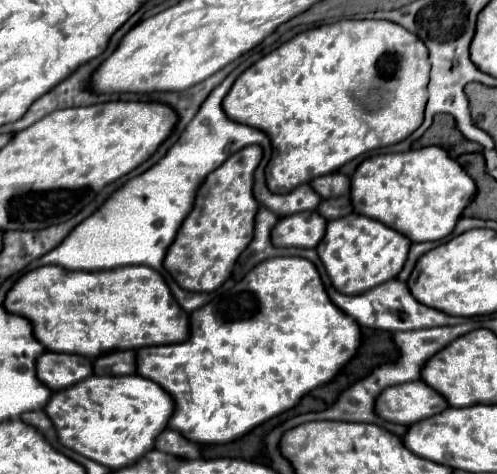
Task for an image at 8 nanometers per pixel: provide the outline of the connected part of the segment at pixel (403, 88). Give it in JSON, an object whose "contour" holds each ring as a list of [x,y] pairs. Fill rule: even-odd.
{"contour":[[[339,20],[339,22],[335,22],[335,24],[325,24],[325,26],[319,26],[319,28],[313,28],[313,30],[307,30],[307,32],[301,32],[301,34],[297,34],[297,36],[295,36],[295,38],[293,38],[293,40],[289,40],[289,42],[285,42],[285,44],[283,44],[283,46],[279,46],[279,48],[275,48],[275,50],[273,50],[273,52],[271,52],[271,54],[267,54],[267,56],[263,56],[263,58],[261,58],[261,60],[257,60],[257,62],[255,62],[255,64],[253,64],[253,66],[251,66],[251,68],[247,68],[247,70],[245,70],[245,72],[243,72],[243,74],[241,74],[241,76],[239,76],[239,78],[237,78],[237,80],[235,80],[235,84],[233,84],[233,86],[231,86],[231,90],[229,90],[229,94],[227,94],[227,96],[225,96],[225,100],[223,100],[223,110],[225,110],[225,114],[227,114],[227,116],[229,116],[229,118],[231,118],[231,120],[235,120],[235,122],[239,122],[239,124],[247,124],[247,126],[253,126],[253,128],[257,128],[257,130],[261,130],[261,132],[265,132],[265,134],[267,134],[267,136],[269,136],[269,138],[271,138],[271,144],[273,144],[273,160],[271,160],[271,162],[269,162],[269,164],[267,164],[267,170],[265,170],[265,176],[267,176],[267,186],[269,186],[269,190],[271,190],[271,192],[277,192],[277,194],[285,194],[285,192],[291,192],[291,190],[293,190],[293,188],[297,188],[297,186],[301,186],[301,184],[307,184],[307,182],[301,182],[301,180],[315,180],[315,178],[317,178],[317,176],[325,176],[325,174],[331,174],[331,172],[337,172],[337,170],[339,170],[339,168],[341,168],[341,166],[343,166],[343,164],[347,164],[347,162],[351,162],[351,160],[353,160],[353,158],[357,158],[357,156],[361,156],[361,154],[365,154],[365,152],[371,152],[371,150],[379,150],[379,148],[385,148],[385,146],[393,146],[393,144],[397,144],[397,142],[403,142],[403,140],[405,140],[405,138],[407,138],[407,136],[411,136],[411,132],[415,132],[415,130],[417,130],[417,128],[419,128],[419,126],[421,126],[421,122],[423,122],[423,112],[425,112],[425,104],[427,104],[427,84],[429,84],[429,68],[431,68],[431,64],[429,64],[429,54],[427,54],[427,46],[425,46],[425,44],[423,44],[423,42],[421,42],[421,40],[419,40],[419,38],[417,38],[417,36],[415,36],[415,34],[413,34],[413,32],[407,32],[407,30],[405,30],[405,28],[401,28],[401,26],[399,26],[399,24],[395,24],[395,22],[389,22],[389,20]],[[389,56],[391,56],[391,58],[393,58],[393,74],[391,74],[391,78],[389,78]],[[373,84],[377,84],[377,86],[381,86],[381,88],[383,88],[383,90],[385,90],[385,92],[387,92],[387,100],[385,100],[385,102],[387,102],[387,104],[385,104],[385,106],[383,106],[383,108],[381,108],[381,104],[383,104],[383,98],[385,98],[385,92],[383,92],[383,90],[381,90],[381,88],[371,88],[371,86],[373,86]],[[367,88],[369,88],[369,92],[367,92],[367,94],[365,94],[365,96],[363,96],[363,98],[355,98],[355,100],[357,100],[357,102],[359,102],[359,104],[361,104],[361,106],[365,106],[365,108],[369,108],[369,110],[373,110],[373,112],[375,112],[375,110],[379,110],[379,108],[381,108],[381,110],[379,110],[379,112],[375,112],[375,114],[373,114],[373,112],[363,112],[363,108],[361,108],[361,106],[357,106],[357,104],[355,104],[355,102],[353,102],[353,96],[361,96],[361,92],[365,92],[365,90],[367,90]]]}

